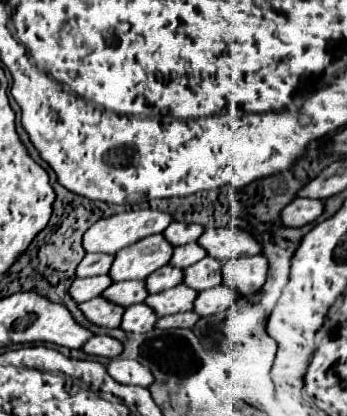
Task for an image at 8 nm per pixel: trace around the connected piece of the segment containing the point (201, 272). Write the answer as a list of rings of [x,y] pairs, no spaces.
[[[207,256],[203,260],[199,260],[195,266],[189,266],[187,270],[183,270],[183,284],[203,292],[207,288],[219,286],[221,284],[221,262]]]

